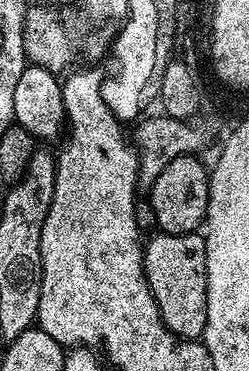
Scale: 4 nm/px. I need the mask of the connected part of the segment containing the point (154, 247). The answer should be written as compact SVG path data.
M154 233L154 238L144 243L145 279L153 293L159 316L165 327L178 338L197 340L204 335L207 324L207 252L205 240L200 233L162 234Z

